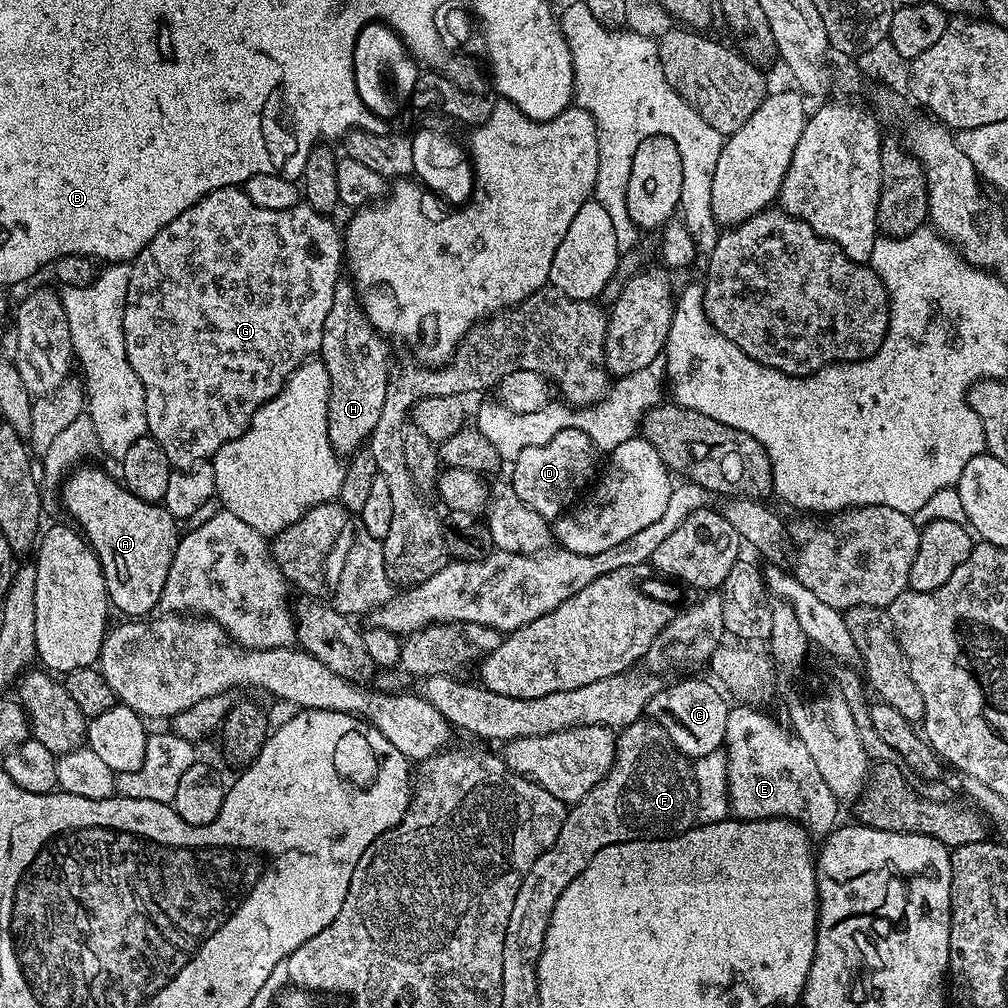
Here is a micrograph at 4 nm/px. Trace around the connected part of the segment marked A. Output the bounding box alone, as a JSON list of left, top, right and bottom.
[58,466,178,618]

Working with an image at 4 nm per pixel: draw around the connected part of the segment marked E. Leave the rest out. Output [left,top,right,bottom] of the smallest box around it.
[724,702,841,837]

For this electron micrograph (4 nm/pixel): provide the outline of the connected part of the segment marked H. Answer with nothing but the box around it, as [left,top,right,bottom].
[318,278,389,458]

